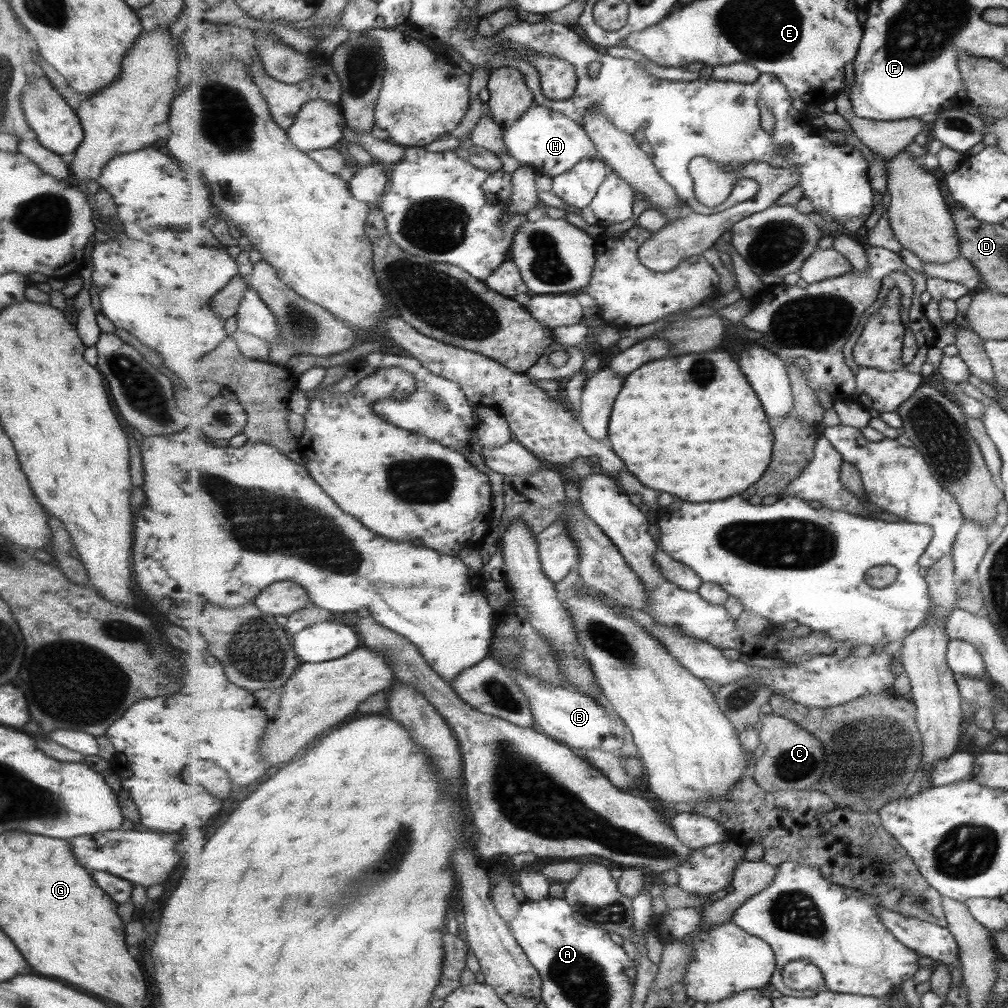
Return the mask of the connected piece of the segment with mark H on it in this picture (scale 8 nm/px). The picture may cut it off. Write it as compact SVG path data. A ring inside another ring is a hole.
M537 103L511 128L505 128L504 141L509 148L509 154L520 164L531 165L538 175L547 174L551 178L570 171L581 160L603 160L594 140L591 140L582 124Z

